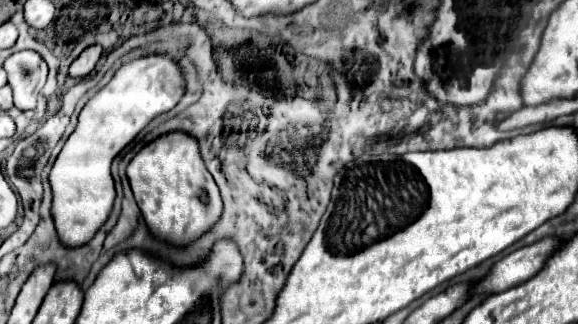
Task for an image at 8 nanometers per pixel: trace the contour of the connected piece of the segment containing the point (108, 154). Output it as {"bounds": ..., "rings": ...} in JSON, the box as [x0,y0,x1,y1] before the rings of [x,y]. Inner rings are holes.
{"bounds":[49,56,185,248],"rings":[[[145,56],[117,70],[113,80],[101,88],[81,110],[75,132],[57,156],[49,182],[53,188],[51,216],[59,242],[65,248],[81,248],[91,242],[113,210],[115,182],[111,164],[153,118],[169,112],[183,96],[185,82],[179,66],[163,56]]]}

